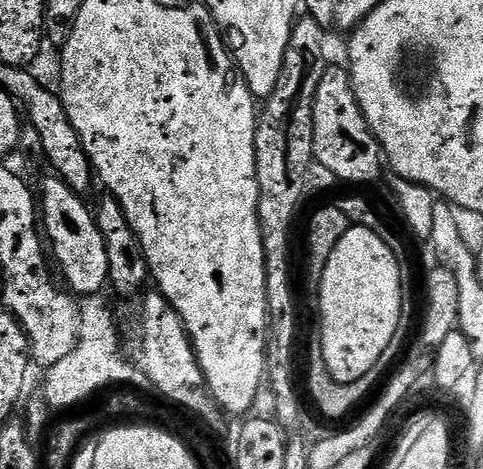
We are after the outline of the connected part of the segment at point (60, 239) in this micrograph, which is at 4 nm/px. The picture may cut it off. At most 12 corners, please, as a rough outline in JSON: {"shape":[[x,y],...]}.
{"shape":[[42,181],[41,228],[79,298],[109,284],[109,254],[82,195]]}

